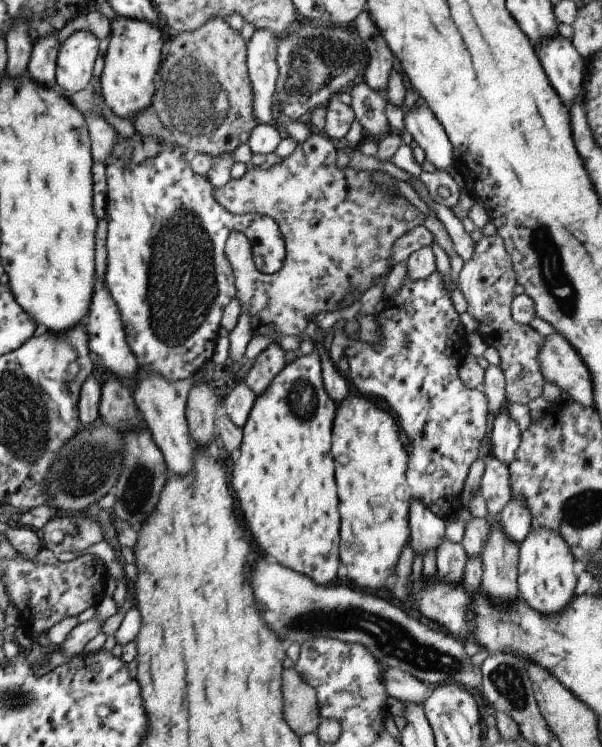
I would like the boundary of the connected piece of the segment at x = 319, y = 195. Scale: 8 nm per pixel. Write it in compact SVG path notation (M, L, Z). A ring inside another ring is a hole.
M310 134L306 142L301 142L296 145L296 148L286 157L281 158L276 164L271 166L268 169L262 169L260 167L254 167L252 170L246 172L241 178L237 180L230 179L226 186L222 188L214 187L214 198L218 204L222 204L222 208L226 208L228 212L232 214L246 214L260 212L264 213L267 216L270 216L278 228L280 228L280 234L284 238L286 244L286 258L284 258L284 264L280 270L277 270L273 274L265 274L261 271L258 271L254 265L254 260L252 260L252 248L250 246L250 241L246 238L242 232L232 231L228 237L228 242L226 242L226 258L234 270L234 282L235 282L235 298L234 301L240 304L240 314L248 312L252 316L252 332L255 335L269 336L277 340L277 338L285 338L287 336L302 336L304 330L310 323L312 319L319 319L328 312L334 312L334 310L340 309L340 302L344 300L344 296L354 290L354 288L360 288L360 297L368 290L371 286L379 281L380 278L388 276L391 271L390 268L390 252L395 241L402 237L404 234L411 232L417 226L422 226L425 223L425 215L418 210L414 204L410 203L409 200L397 193L396 191L392 196L386 192L386 188L382 184L374 184L372 180L372 174L374 170L355 170L354 168L345 167L339 169L337 167L337 148L332 144L328 138L325 138L322 134Z

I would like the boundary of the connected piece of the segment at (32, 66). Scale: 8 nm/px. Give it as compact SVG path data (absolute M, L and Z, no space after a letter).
M59 32L48 34L33 44L27 74L42 86L53 88L57 85L55 70L60 50Z

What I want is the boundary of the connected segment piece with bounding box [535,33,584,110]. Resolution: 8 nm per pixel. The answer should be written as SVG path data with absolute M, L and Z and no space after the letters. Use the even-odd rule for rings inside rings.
M557 33L536 46L537 56L562 104L570 110L583 86L583 60L571 40Z

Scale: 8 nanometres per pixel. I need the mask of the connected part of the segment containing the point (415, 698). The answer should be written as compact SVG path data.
M382 667L384 670L384 688L392 698L404 704L422 704L428 696L427 684L416 680L412 674L403 673L394 668Z

